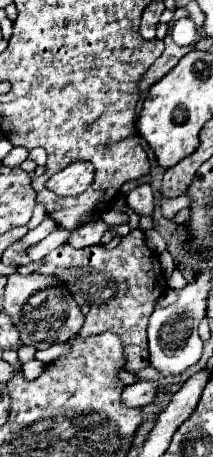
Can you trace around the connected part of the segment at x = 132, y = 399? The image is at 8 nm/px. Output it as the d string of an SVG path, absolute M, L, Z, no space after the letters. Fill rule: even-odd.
M138 381L138 383L128 385L128 387L124 389L122 399L124 399L124 403L126 403L128 407L144 407L144 405L156 401L156 395L158 395L160 389L162 389L162 387L156 385L154 381Z

